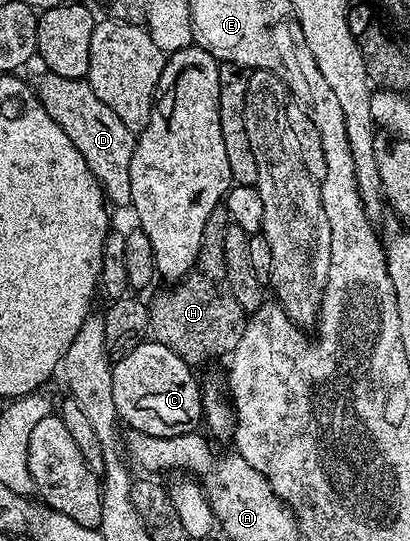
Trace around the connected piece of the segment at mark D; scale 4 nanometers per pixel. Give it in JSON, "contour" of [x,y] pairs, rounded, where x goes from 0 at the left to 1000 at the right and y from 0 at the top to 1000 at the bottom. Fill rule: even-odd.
{"contour":[[[107,131],[102,139],[90,153],[90,168],[100,196],[110,196],[120,218],[129,218],[129,226],[139,226],[139,233],[168,248],[168,262],[188,270],[217,314],[227,314],[251,348],[254,364],[273,379],[317,379],[315,307],[324,299],[332,246],[320,244],[315,233],[305,233],[305,226],[295,226],[295,218],[285,218],[285,211],[276,211],[276,203],[266,203],[246,181],[237,181],[237,174],[227,174],[210,146],[149,144],[120,131]]]}

